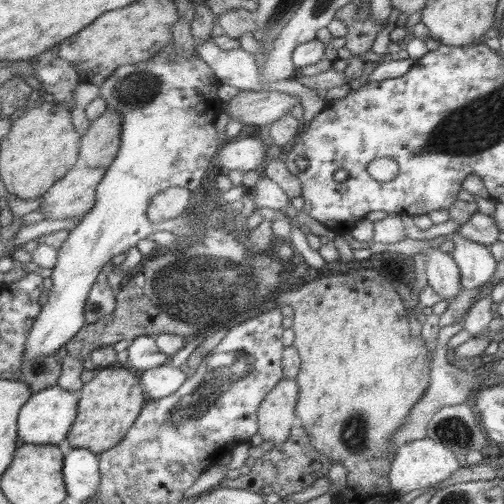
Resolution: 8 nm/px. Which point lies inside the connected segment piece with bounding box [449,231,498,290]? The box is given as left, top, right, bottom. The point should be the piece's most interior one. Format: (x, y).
(477, 265)

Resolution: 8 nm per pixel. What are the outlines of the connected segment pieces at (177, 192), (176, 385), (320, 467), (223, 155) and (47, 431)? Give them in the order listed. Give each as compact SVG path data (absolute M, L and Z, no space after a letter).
M170 187L154 196L150 202L148 220L158 224L172 220L188 211L193 201L193 192L186 188Z
M164 363L156 368L138 372L143 391L148 399L161 399L176 392L187 379L180 367Z
M300 424L291 428L290 436L284 442L274 444L270 451L263 454L262 458L256 459L249 474L241 474L237 478L225 476L218 486L249 490L264 497L271 492L276 492L280 497L289 496L289 494L298 494L312 486L318 478L326 477L331 466L330 460L314 448L310 435Z
M255 135L252 137L228 139L220 142L217 155L214 158L214 166L222 172L242 170L246 173L256 171L264 162L264 143Z
M60 385L33 392L28 402L20 409L17 420L17 435L23 444L60 444L67 438L77 417L79 394Z

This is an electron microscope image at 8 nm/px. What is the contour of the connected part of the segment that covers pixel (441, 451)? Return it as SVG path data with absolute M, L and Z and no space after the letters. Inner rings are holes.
M426 436L423 439L414 439L396 448L394 460L389 472L389 481L392 489L403 495L417 488L429 488L433 484L442 482L452 473L460 469L460 464L449 448L437 440Z

